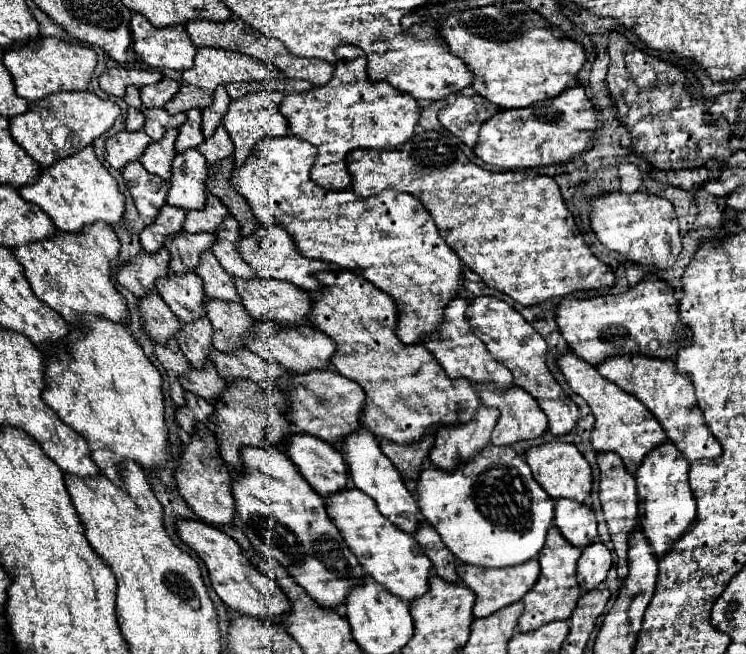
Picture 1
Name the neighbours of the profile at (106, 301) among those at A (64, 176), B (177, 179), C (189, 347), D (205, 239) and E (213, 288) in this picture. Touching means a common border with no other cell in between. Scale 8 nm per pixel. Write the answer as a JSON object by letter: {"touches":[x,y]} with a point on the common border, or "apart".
{"A":{"touches":[89,224]},"B":"apart","C":"apart","D":"apart","E":"apart"}

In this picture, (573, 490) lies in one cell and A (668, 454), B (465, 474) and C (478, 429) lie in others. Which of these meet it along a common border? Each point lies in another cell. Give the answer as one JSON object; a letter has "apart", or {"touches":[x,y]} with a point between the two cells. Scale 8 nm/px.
{"A":"apart","B":{"touches":[536,480]},"C":"apart"}

